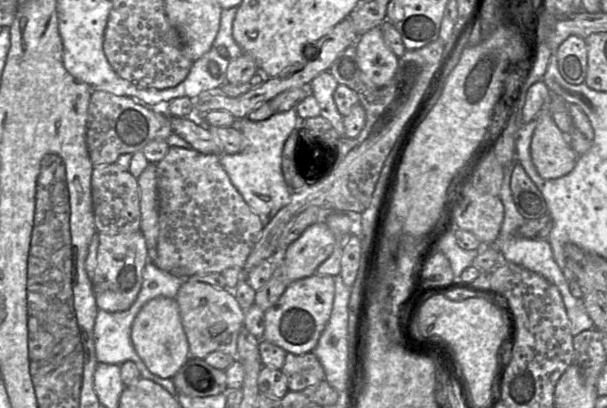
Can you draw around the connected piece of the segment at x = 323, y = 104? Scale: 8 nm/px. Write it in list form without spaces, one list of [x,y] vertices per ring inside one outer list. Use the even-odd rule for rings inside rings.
[[[324,71],[317,75],[309,85],[312,95],[318,102],[320,116],[325,118],[341,137],[345,137],[344,116],[338,111],[333,98],[334,91],[338,86],[336,79],[330,72]]]

